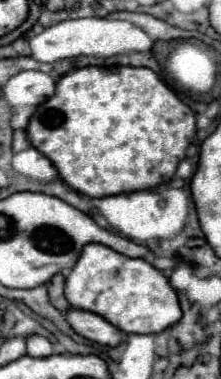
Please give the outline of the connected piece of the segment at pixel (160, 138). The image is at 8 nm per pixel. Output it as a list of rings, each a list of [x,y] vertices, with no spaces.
[[[83,67],[83,69],[73,69],[71,73],[67,73],[65,77],[61,77],[57,81],[57,91],[53,97],[49,97],[49,101],[41,103],[33,117],[29,119],[27,125],[27,135],[31,145],[45,153],[45,157],[49,157],[49,161],[57,167],[59,177],[71,185],[75,191],[87,195],[87,197],[109,197],[109,195],[121,195],[121,193],[131,193],[131,191],[145,191],[145,189],[155,189],[157,185],[169,183],[171,177],[177,171],[179,161],[185,157],[185,151],[195,135],[195,113],[147,67]]]

